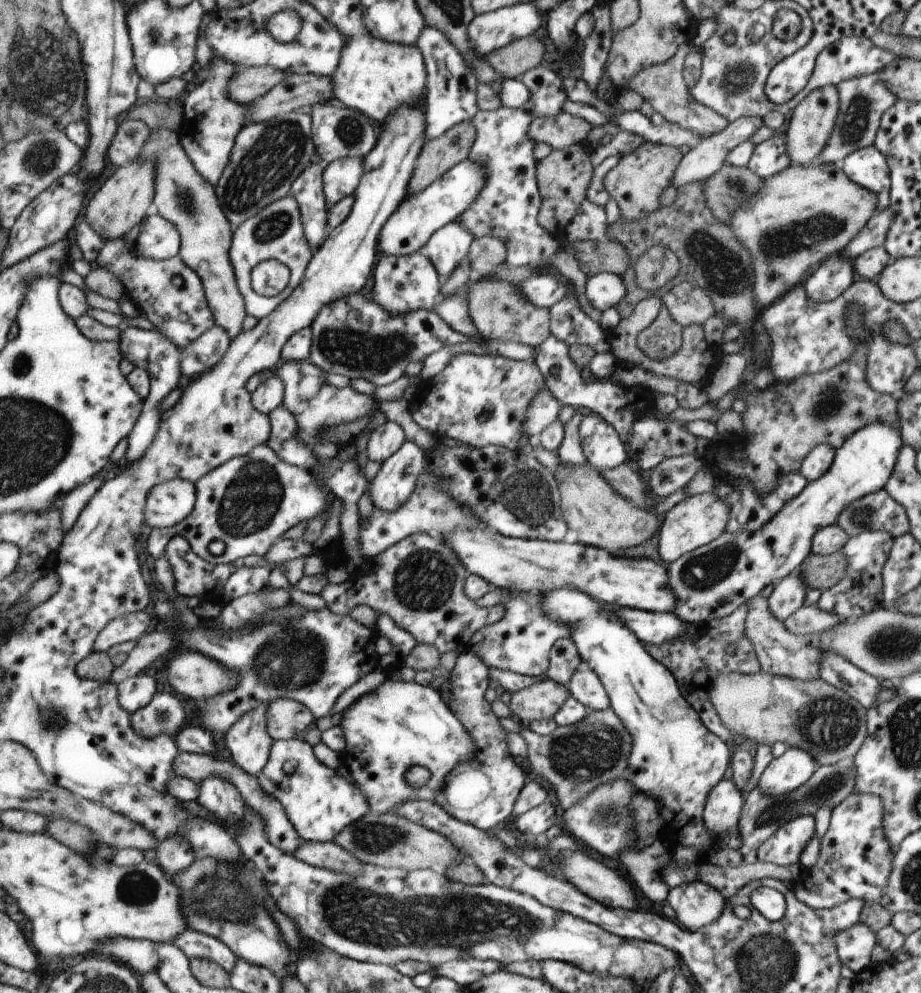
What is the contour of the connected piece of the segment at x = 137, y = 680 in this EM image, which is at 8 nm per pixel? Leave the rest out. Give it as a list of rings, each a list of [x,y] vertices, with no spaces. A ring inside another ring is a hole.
[[[140,673],[118,685],[118,700],[123,709],[135,714],[154,700],[157,690],[155,678]]]

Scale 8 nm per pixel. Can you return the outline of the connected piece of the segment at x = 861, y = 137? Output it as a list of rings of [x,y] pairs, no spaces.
[[[879,72],[848,79],[834,86],[838,97],[838,112],[828,137],[828,142],[816,162],[839,164],[853,150],[869,147],[874,142],[881,116],[896,102],[897,98],[878,78]]]

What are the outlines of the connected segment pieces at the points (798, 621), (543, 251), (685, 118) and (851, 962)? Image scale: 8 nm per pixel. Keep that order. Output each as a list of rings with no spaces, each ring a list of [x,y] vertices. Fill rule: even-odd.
[[[815,602],[813,605],[802,605],[782,624],[794,635],[809,635],[833,631],[841,622],[841,617],[819,609]]]
[[[503,106],[492,111],[478,109],[470,119],[471,124],[475,124],[475,128],[479,128],[479,140],[475,140],[475,144],[471,145],[471,152],[469,152],[468,158],[478,163],[483,163],[488,170],[488,178],[483,190],[470,205],[470,208],[466,209],[457,220],[453,221],[459,221],[471,232],[474,238],[486,235],[503,240],[506,247],[506,256],[503,261],[505,266],[512,268],[530,267],[538,271],[539,275],[555,277],[560,275],[556,274],[556,271],[548,263],[556,254],[561,240],[554,236],[549,236],[545,230],[541,232],[539,224],[535,222],[540,194],[537,194],[537,188],[535,188],[536,178],[533,178],[533,170],[537,170],[535,158],[531,154],[531,148],[533,148],[534,143],[527,135],[532,119],[532,116],[523,109]]]
[[[686,43],[678,47],[667,63],[645,68],[635,74],[626,84],[626,88],[639,94],[644,102],[651,106],[654,113],[660,113],[667,123],[675,124],[703,138],[723,131],[728,126],[728,121],[708,107],[702,106],[689,95],[682,74],[683,62],[689,52],[689,47],[690,43]]]
[[[857,922],[851,927],[836,931],[832,936],[838,960],[852,973],[858,974],[871,964],[870,956],[876,943],[869,927]]]

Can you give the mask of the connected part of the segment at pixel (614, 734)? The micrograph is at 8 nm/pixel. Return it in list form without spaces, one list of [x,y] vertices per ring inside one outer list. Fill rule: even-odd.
[[[609,707],[603,711],[588,711],[586,716],[581,721],[575,722],[575,724],[557,725],[547,735],[533,733],[526,725],[520,727],[518,734],[527,745],[526,757],[527,762],[529,762],[529,770],[551,786],[559,809],[562,811],[570,808],[574,803],[578,803],[580,799],[583,799],[583,796],[586,796],[600,783],[625,776],[626,768],[629,766],[630,736],[622,728],[618,717]]]

